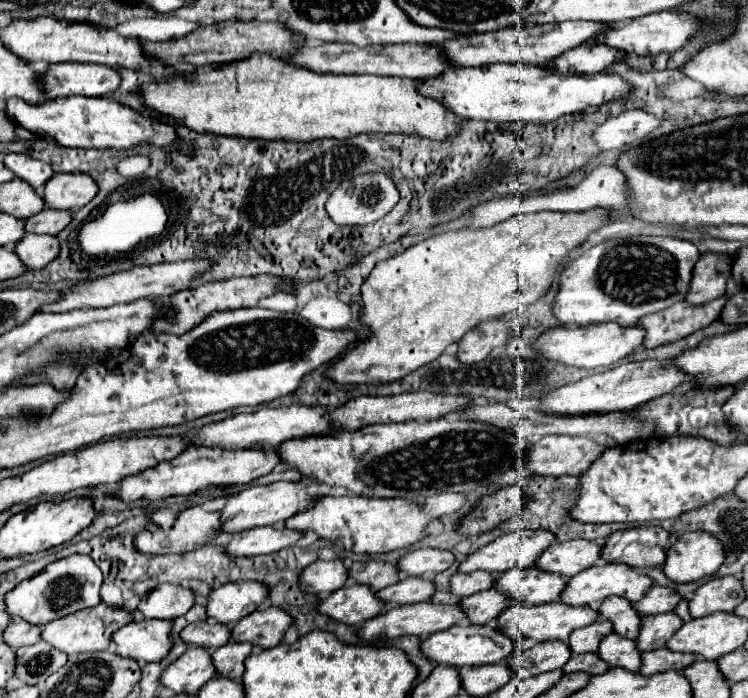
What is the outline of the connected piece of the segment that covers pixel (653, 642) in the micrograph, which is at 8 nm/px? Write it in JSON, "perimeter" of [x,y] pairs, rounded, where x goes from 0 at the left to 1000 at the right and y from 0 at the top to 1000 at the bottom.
{"perimeter":[[[904,877],[893,880],[877,880],[877,883],[861,883],[858,885],[858,905],[850,917],[853,928],[861,934],[888,928],[890,920],[901,911],[901,905],[912,897],[912,885]]]}

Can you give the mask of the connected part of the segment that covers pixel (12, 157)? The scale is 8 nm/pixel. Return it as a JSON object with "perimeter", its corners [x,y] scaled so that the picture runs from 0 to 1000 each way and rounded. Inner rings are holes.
{"perimeter":[[[8,221],[5,232],[21,249],[21,255],[35,258],[48,275],[53,275],[59,269],[61,258],[67,258],[67,252],[72,249],[72,244],[64,232],[45,229],[35,221]]]}

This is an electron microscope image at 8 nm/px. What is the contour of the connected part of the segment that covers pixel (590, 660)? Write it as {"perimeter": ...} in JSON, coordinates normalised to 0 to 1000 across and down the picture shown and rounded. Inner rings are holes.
{"perimeter":[[[783,934],[783,937],[770,937],[762,943],[762,948],[757,948],[757,954],[751,957],[757,966],[762,963],[789,963],[789,966],[807,966],[816,960],[816,951],[807,948],[799,937]]]}

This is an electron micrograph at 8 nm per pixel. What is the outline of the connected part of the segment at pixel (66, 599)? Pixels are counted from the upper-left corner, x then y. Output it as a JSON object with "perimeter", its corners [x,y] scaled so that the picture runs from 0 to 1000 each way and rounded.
{"perimeter":[[[96,794],[91,799],[64,808],[53,822],[27,834],[16,848],[11,848],[8,874],[13,874],[16,885],[27,885],[40,894],[59,897],[88,880],[96,880],[120,868],[131,868],[136,862],[134,840],[136,840],[136,819],[126,808],[126,802],[112,794]]]}

